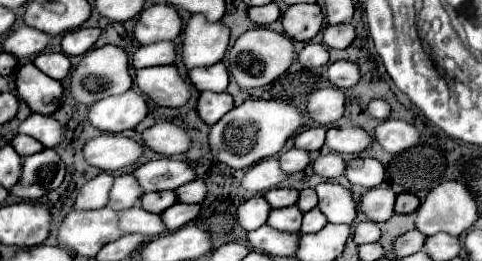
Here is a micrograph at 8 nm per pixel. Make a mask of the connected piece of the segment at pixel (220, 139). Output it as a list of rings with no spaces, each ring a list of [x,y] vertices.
[[[248,99],[240,107],[228,111],[216,125],[208,131],[210,151],[214,159],[232,167],[246,169],[260,159],[276,155],[284,143],[302,127],[302,113],[284,101],[264,101],[264,99]]]

